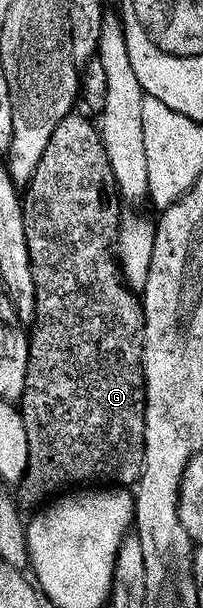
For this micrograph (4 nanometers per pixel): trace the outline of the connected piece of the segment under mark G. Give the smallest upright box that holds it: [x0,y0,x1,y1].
[17,109,147,509]

